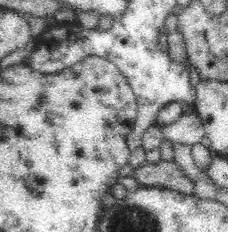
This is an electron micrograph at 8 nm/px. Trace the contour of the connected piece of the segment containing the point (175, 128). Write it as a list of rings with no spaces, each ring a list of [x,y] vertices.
[[[192,112],[183,113],[176,122],[168,124],[168,126],[162,126],[167,140],[188,146],[202,142],[202,138],[207,136],[204,128],[204,121],[199,117],[199,114]]]

